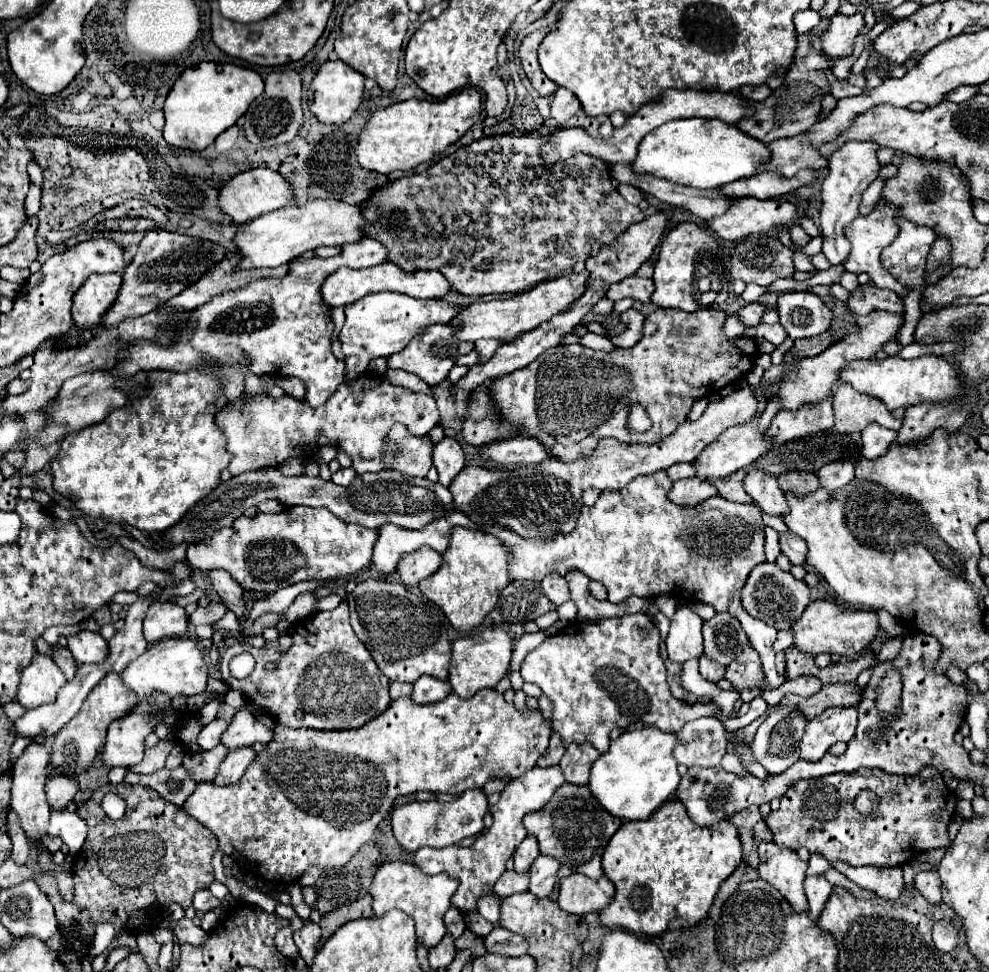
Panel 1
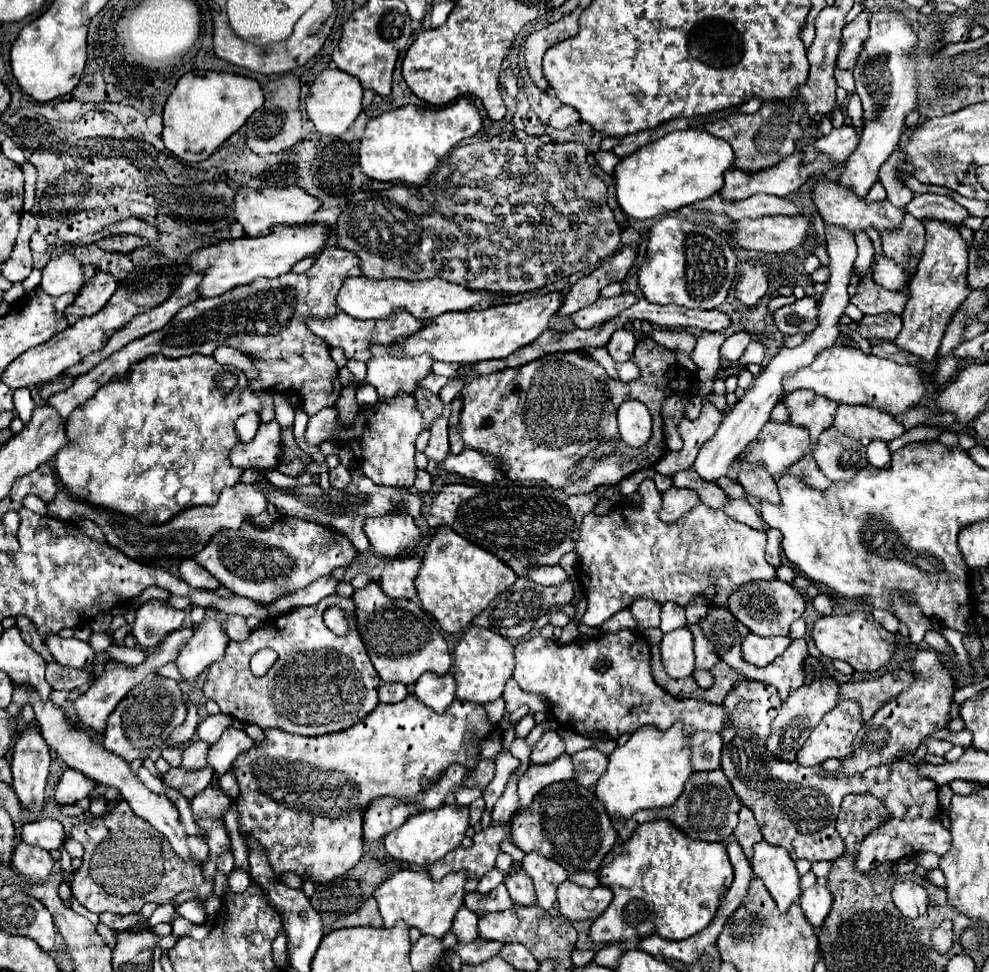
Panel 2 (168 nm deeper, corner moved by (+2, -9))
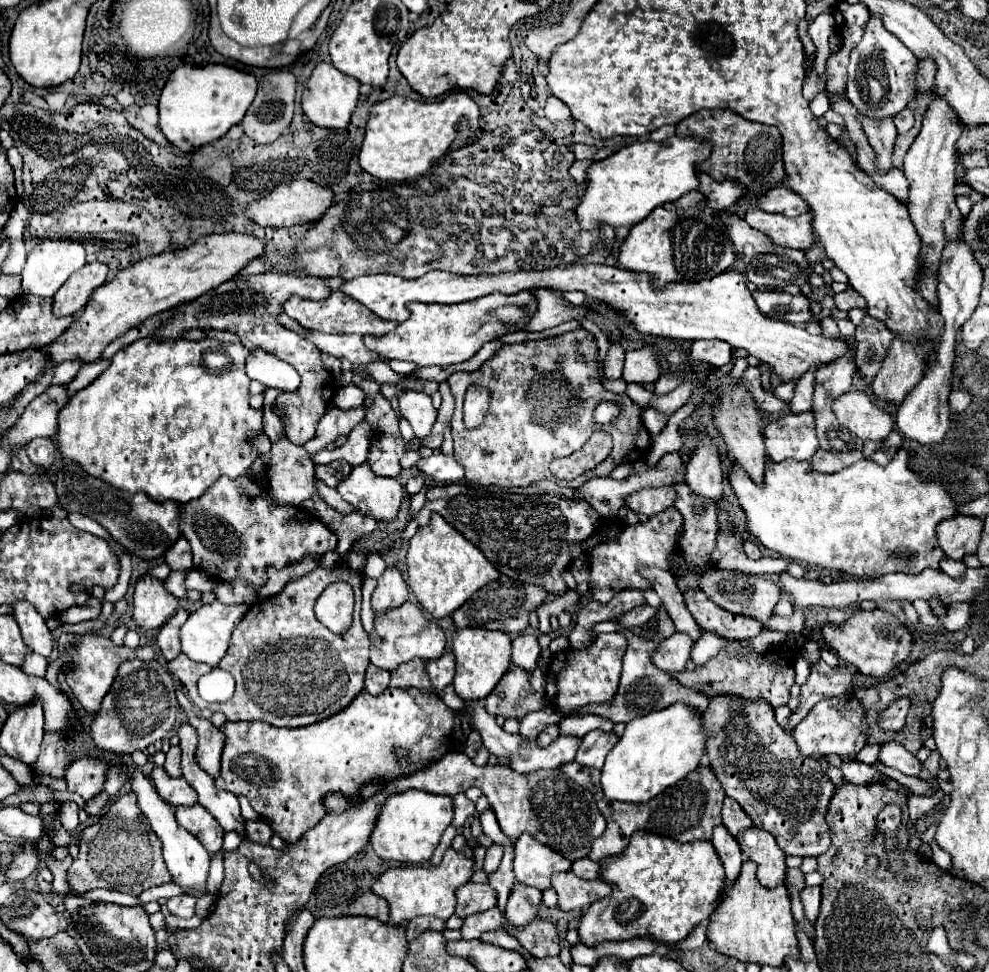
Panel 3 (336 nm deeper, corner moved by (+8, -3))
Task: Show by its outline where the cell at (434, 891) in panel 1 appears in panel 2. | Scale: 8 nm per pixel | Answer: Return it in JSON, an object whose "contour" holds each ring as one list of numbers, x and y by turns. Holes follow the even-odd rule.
{"contour":[[399,870,389,880,385,880,377,890,375,898,379,902,379,910,385,922,385,928,393,928,397,920,403,920,407,926,415,926,421,930,421,934,431,934,437,938,443,938,445,932,451,930,453,918,457,910,463,906,467,872,449,872,441,880,433,880,429,872,425,870]]}

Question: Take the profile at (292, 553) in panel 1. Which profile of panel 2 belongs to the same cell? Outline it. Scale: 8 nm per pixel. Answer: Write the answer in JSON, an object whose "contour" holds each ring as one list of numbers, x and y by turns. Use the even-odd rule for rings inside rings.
{"contour":[[285,516,277,518,273,526,265,530,255,528,253,522,245,518,239,530,219,530,215,536,211,536,207,546,195,556,195,560,231,592,265,604,305,588,313,580,331,574,331,570,339,566,351,566,355,558,357,550,337,530,329,530,309,520]]}

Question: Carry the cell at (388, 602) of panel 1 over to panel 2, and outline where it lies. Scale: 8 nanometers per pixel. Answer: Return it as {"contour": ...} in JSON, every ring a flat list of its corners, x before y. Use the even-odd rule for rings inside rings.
{"contour":[[369,582,365,588,355,590,357,600,357,626,367,646,369,658,383,682,411,684,423,672,447,674,451,670,451,656,445,638,439,632,439,624,413,600,393,600,385,596,377,582]]}

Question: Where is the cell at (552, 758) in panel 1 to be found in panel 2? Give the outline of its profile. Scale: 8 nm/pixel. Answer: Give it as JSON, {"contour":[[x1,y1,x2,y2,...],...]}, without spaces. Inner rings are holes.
{"contour":[[553,730,545,732,541,736,541,740,533,746,533,752,531,752,531,762,539,762,539,764,549,764,553,762,553,758,565,754,565,742,561,740,561,736]]}

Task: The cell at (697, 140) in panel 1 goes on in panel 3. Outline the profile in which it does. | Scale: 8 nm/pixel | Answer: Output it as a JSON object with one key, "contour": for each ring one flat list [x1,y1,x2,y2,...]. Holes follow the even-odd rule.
{"contour":[[671,136,663,142,633,142,605,160,593,162,587,172,587,192,575,210,581,228,591,230,601,224,611,224,613,228,635,226,657,206,675,202,691,190,699,190,697,166,707,154,711,154,707,142,699,142,699,138]]}

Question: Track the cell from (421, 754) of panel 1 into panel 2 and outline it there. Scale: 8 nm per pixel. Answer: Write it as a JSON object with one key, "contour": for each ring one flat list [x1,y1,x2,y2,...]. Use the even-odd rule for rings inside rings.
{"contour":[[415,696,397,704,377,704,371,716,347,730,327,736,299,736,281,730,265,730,265,740,233,762,233,774,239,784,239,832,253,834,265,848,277,878,283,872,309,874,315,882,329,882,353,868,361,854,361,808,377,796,407,798,429,788,453,762,475,768,481,758,495,758,501,752,503,734,491,724,481,704,455,700,443,714,435,714]]}

